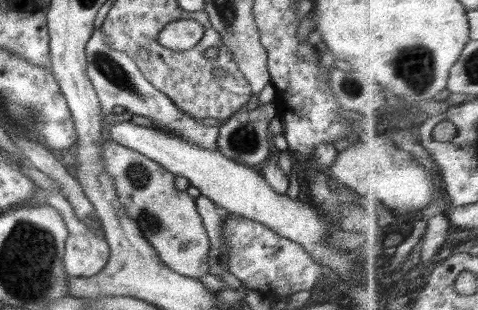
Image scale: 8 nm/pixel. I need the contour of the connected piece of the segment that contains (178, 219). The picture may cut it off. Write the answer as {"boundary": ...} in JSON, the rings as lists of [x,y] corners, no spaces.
{"boundary":[[[113,140],[104,142],[106,171],[113,179],[118,199],[137,222],[159,258],[176,274],[195,280],[207,275],[210,240],[199,216],[196,198],[174,185],[174,174],[136,150]]]}

